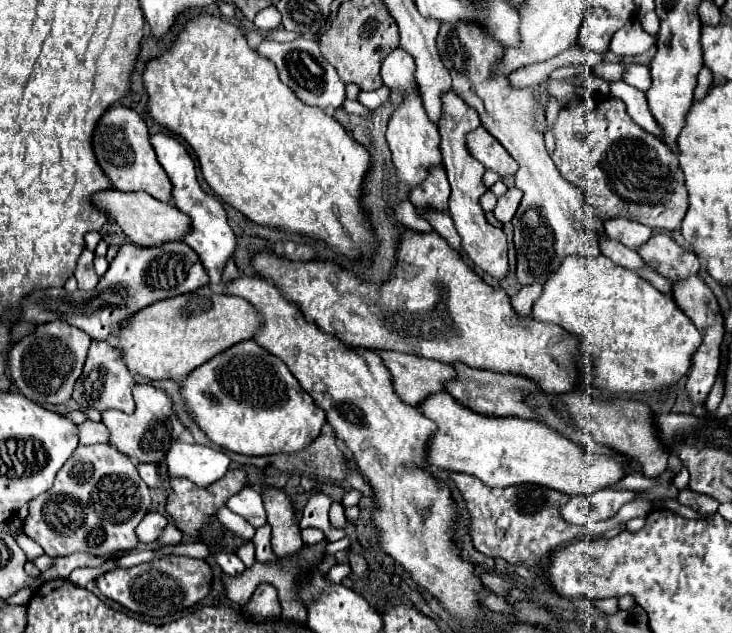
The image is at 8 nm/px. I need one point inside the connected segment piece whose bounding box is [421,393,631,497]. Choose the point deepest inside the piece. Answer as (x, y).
(501, 452)

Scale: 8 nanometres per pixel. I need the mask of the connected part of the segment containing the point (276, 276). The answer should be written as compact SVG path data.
M405 229L403 241L397 247L397 265L393 269L393 277L383 285L363 283L351 271L345 271L331 261L291 263L275 253L257 255L253 259L253 267L261 277L271 279L291 303L299 305L305 317L315 321L323 333L335 335L349 347L413 353L441 363L463 363L471 369L523 375L535 381L535 385L539 385L539 389L545 393L567 393L575 389L577 371L573 357L579 355L579 337L571 335L559 325L541 323L529 315L523 317L515 313L509 295L501 287L491 287L479 275L475 275L463 257L435 231L415 233Z

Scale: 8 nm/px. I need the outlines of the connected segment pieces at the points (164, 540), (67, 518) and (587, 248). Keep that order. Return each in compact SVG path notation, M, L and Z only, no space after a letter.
M167 525L163 531L161 531L161 535L159 535L159 539L157 539L161 545L179 545L181 543L181 531L177 529L177 527L173 527L173 525Z
M79 445L57 473L53 487L31 501L23 533L37 541L49 557L63 557L75 551L111 555L133 549L139 543L135 527L149 511L149 505L151 491L139 479L137 467L127 455L111 445Z
M459 21L459 23L441 23L439 35L437 35L437 51L451 73L453 79L453 91L467 103L471 105L483 123L483 127L507 149L507 153L519 163L519 169L515 173L515 187L523 191L521 205L513 217L513 227L515 227L515 249L517 249L517 281L521 285L531 285L531 283L545 283L549 275L557 271L561 261L567 255L583 255L583 257L593 257L599 251L597 239L595 239L595 223L593 219L583 211L583 193L567 183L559 171L553 167L553 161L545 149L543 135L533 131L533 117L535 117L535 107L537 101L533 97L533 89L513 89L509 85L509 79L503 75L491 75L491 71L499 65L501 59L501 45L489 35L489 31L473 21Z

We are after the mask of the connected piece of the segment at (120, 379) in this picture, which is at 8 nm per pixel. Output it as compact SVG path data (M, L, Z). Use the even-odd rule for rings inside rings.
M93 339L87 363L83 367L79 383L75 385L73 401L77 401L83 409L89 409L89 407L99 409L99 411L119 409L123 413L133 413L135 411L135 401L133 401L133 393L131 393L133 385L135 385L135 379L123 361L123 351L115 345L111 345L109 341Z

